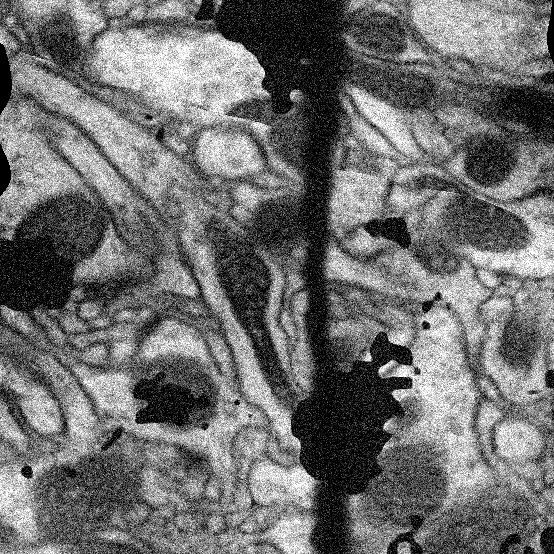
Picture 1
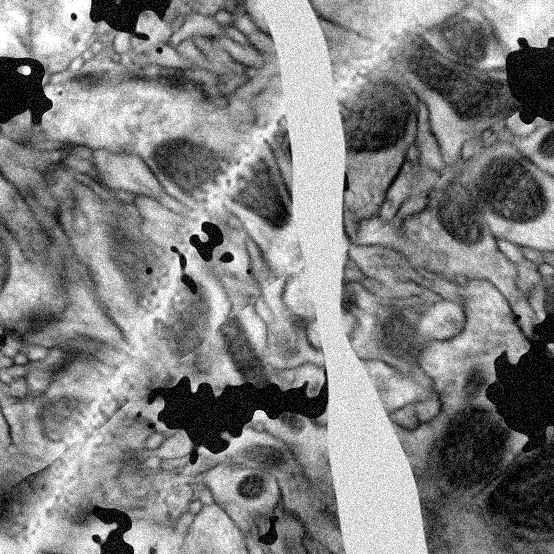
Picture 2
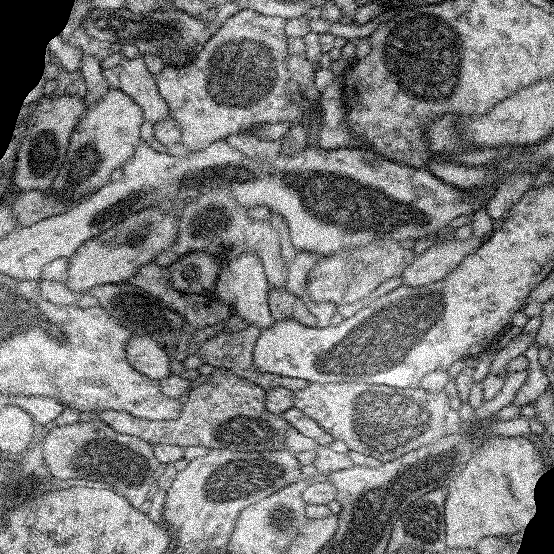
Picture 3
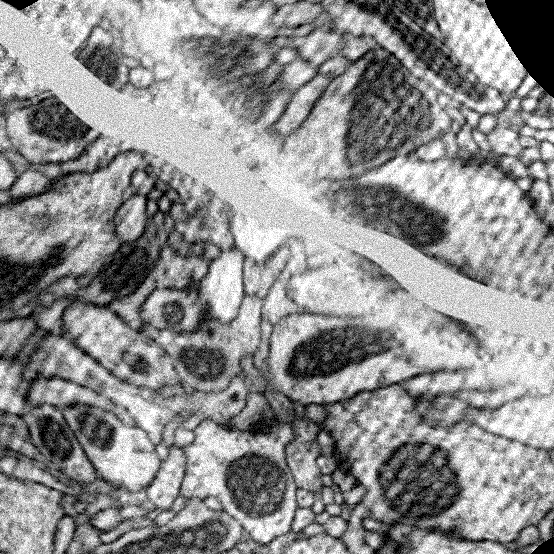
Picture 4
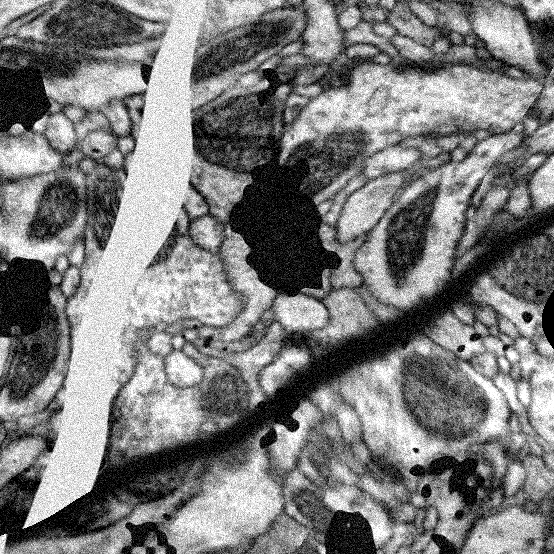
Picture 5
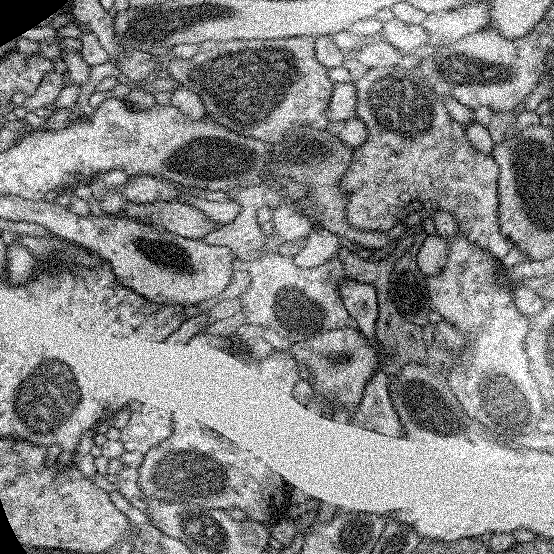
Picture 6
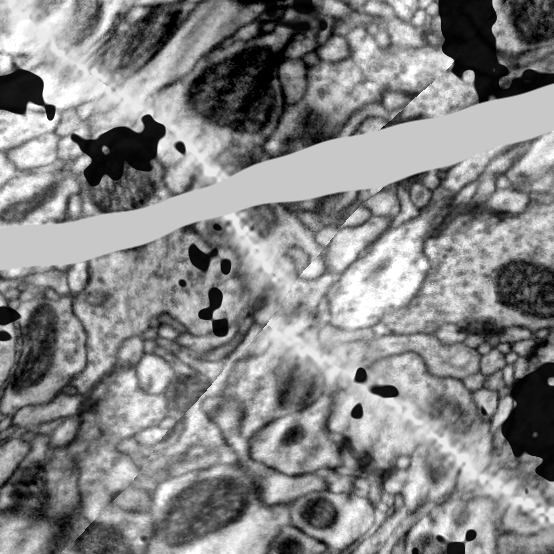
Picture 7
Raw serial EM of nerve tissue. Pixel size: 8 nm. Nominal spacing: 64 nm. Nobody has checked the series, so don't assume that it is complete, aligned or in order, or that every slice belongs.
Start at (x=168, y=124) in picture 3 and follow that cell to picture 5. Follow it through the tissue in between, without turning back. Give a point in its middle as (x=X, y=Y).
(x=348, y=424)

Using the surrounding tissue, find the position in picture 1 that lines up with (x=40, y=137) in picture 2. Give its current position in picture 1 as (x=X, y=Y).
(x=140, y=109)

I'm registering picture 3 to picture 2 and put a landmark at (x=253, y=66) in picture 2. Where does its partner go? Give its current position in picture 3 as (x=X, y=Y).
(x=471, y=412)

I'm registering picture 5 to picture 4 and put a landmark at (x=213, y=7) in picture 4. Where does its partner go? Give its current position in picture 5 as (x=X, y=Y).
(x=14, y=165)

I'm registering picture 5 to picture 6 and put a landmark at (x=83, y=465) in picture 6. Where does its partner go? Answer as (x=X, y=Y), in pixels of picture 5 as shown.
(x=526, y=352)

